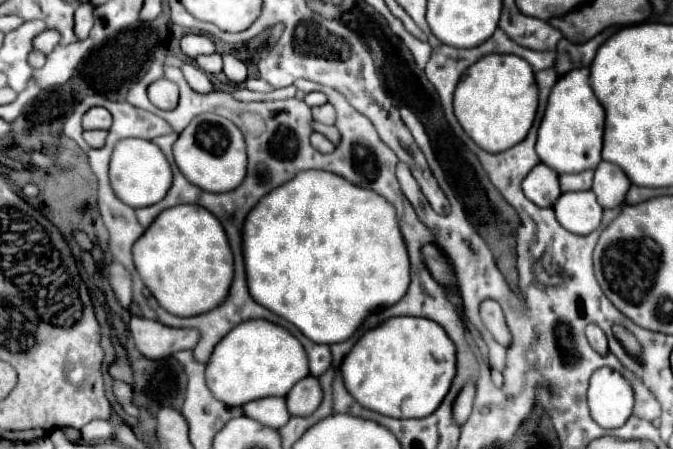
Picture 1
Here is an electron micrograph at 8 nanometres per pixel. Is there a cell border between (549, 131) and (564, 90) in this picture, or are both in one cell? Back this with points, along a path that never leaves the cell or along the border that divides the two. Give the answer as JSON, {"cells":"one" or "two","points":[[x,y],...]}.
{"cells":"one","points":[[552,109]]}

